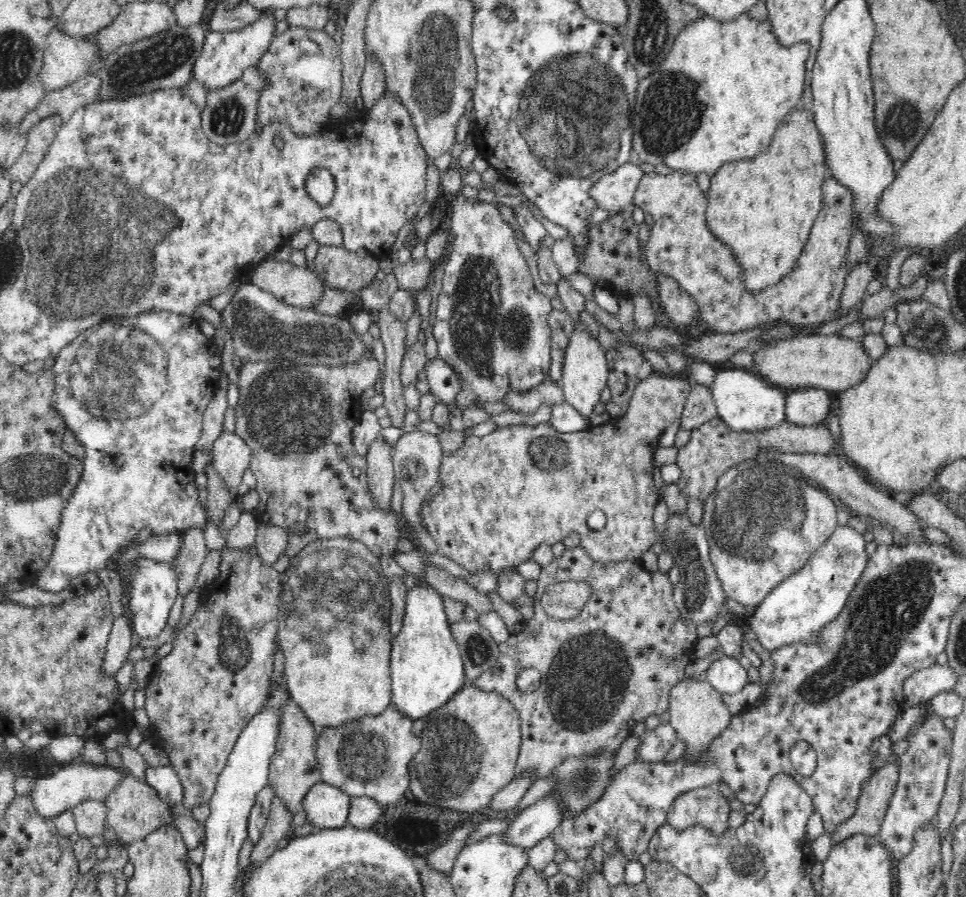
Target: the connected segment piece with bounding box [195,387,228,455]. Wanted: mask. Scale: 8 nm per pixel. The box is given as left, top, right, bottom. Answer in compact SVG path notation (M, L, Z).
M218 387L214 391L214 394L212 394L210 404L204 410L201 436L199 442L196 443L196 450L207 453L208 455L212 454L213 444L217 442L217 439L224 432L224 414L226 414L227 406L226 393Z

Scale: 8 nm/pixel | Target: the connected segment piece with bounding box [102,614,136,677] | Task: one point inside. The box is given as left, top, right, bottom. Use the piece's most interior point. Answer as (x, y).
(121, 640)

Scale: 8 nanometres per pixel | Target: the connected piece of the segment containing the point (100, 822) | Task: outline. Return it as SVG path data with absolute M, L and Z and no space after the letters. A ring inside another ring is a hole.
M84 801L73 808L75 827L80 837L92 837L102 833L107 819L107 806L103 801Z

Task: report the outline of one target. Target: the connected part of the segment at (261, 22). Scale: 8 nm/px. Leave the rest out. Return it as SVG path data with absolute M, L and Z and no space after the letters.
M264 10L258 20L244 29L230 32L207 32L203 47L192 67L192 77L198 81L207 92L222 88L238 78L249 65L256 65L262 58L276 34L276 19L274 10Z

